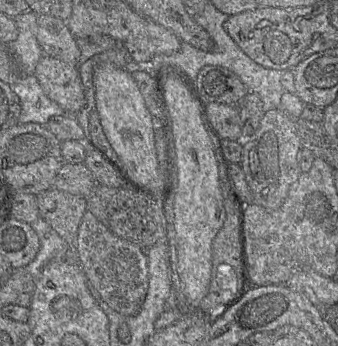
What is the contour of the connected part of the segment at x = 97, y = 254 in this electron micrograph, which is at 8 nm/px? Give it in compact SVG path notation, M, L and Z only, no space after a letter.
M89 211L85 212L78 229L76 251L84 273L102 300L122 315L138 314L149 285L146 251L139 245L114 235Z

